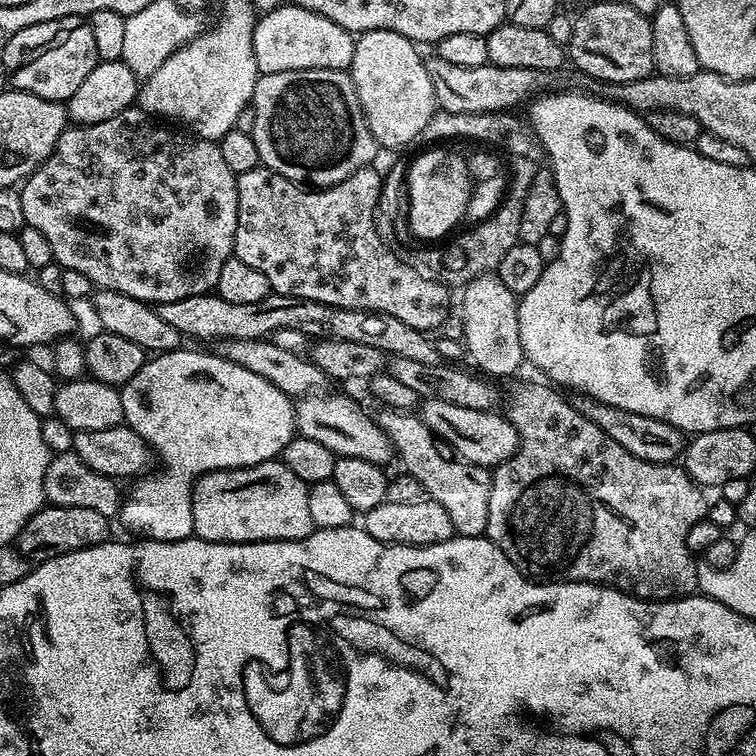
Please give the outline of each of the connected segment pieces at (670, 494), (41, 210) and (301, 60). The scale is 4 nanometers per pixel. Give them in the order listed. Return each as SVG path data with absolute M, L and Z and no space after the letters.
M547 383L532 384L524 388L516 396L516 401L506 409L509 422L514 425L520 435L520 446L515 454L506 462L497 464L492 472L492 489L490 490L490 518L488 519L488 539L494 541L514 562L516 569L532 578L539 578L544 582L587 582L602 584L609 588L616 588L619 592L627 592L630 596L637 596L639 600L678 600L682 596L691 596L698 589L697 557L686 546L686 534L690 534L690 526L694 522L705 519L708 515L709 497L701 485L693 482L679 463L659 464L646 462L642 458L634 458L630 450L622 450L610 434L598 430L590 418L582 418L578 410L574 410L571 399L567 395L555 392Z
M133 106L122 110L122 114L114 114L114 118L106 122L65 128L52 153L27 180L23 181L19 193L25 225L38 230L44 235L46 242L50 242L52 259L60 268L82 270L82 274L86 274L86 278L90 278L97 289L109 288L155 306L166 302L178 302L178 298L187 296L203 296L215 289L218 274L222 274L222 266L226 266L226 262L234 254L234 238L238 226L238 190L237 173L232 172L230 166L226 166L217 141L201 140L199 136L185 134L183 131L180 133L171 132L168 128L155 128L152 120L153 117L143 108Z
M295 2L281 3L280 7L263 13L261 20L255 21L252 29L252 45L256 67L261 73L285 72L286 70L306 70L307 68L338 68L348 70L352 67L356 40L353 33L347 32L338 22L330 22L321 12L311 12L300 8Z

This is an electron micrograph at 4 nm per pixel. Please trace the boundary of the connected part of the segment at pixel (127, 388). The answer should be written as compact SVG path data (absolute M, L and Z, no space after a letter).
M184 351L153 355L142 370L120 388L124 424L133 428L153 453L172 467L176 476L195 478L205 472L217 472L219 468L245 468L277 459L298 432L293 397L222 355Z

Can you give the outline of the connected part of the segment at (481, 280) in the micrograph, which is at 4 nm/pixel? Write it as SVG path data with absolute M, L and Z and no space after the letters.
M495 274L479 276L463 285L464 301L460 308L464 311L464 333L462 339L467 359L472 359L471 367L477 373L489 378L512 376L525 363L522 338L518 334L518 297Z

